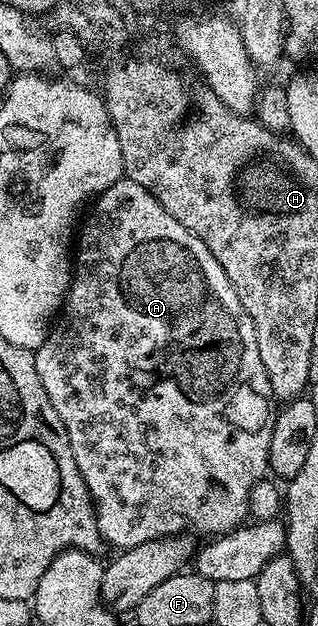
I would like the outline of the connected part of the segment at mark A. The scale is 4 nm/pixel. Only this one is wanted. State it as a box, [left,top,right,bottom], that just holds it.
[34,176,277,552]

